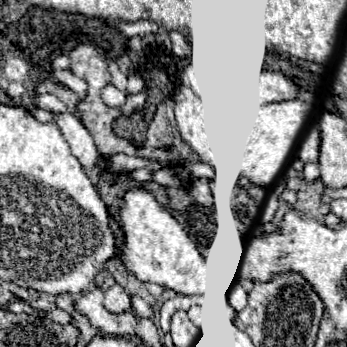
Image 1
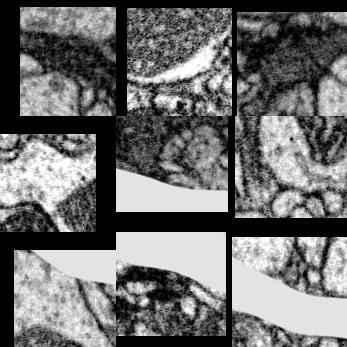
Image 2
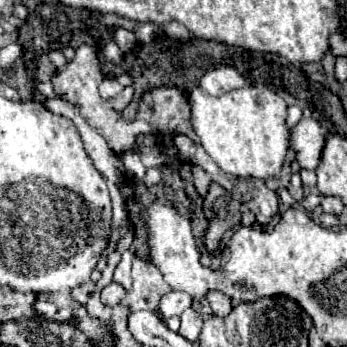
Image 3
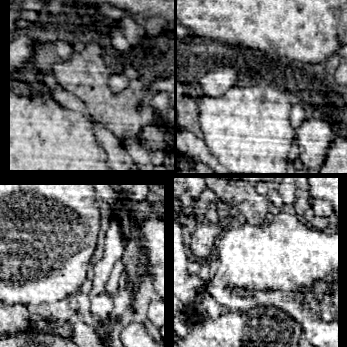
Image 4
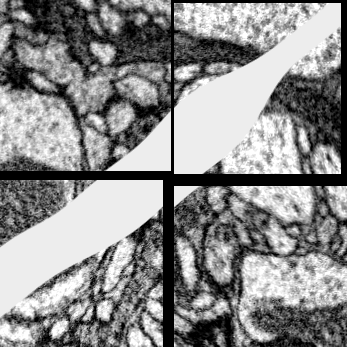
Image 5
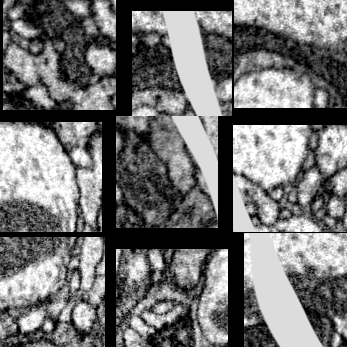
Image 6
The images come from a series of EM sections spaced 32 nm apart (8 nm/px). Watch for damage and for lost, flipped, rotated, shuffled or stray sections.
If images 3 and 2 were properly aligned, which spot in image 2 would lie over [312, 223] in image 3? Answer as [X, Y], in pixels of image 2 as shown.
[54, 148]

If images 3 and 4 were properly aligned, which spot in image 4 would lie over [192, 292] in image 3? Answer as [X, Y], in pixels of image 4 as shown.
[183, 296]

